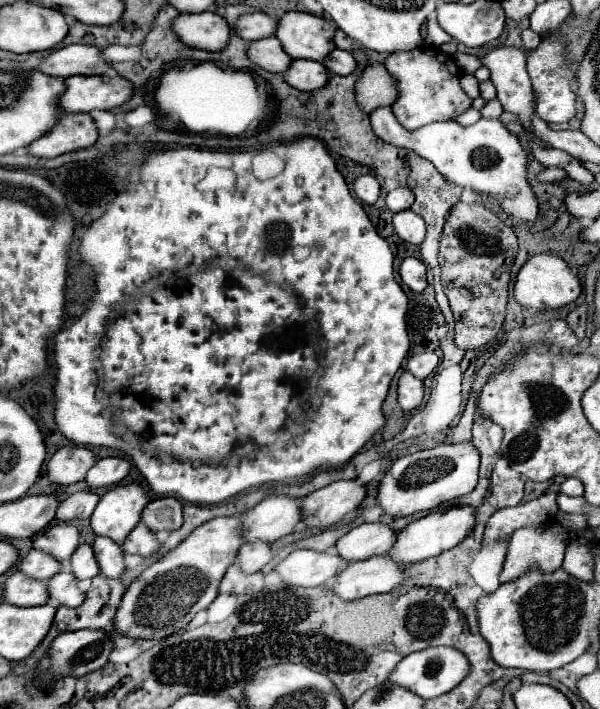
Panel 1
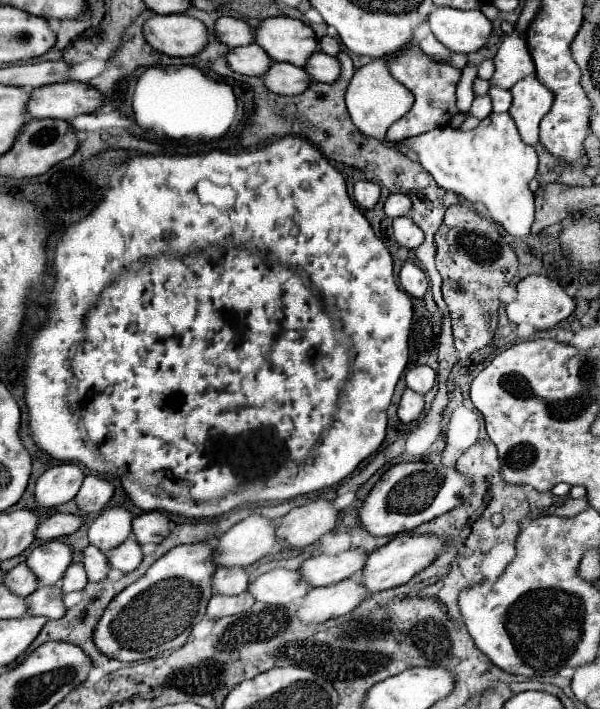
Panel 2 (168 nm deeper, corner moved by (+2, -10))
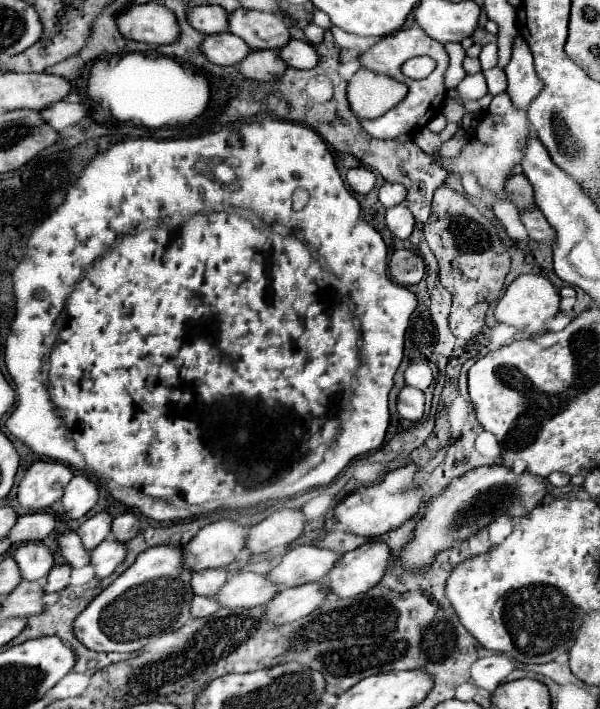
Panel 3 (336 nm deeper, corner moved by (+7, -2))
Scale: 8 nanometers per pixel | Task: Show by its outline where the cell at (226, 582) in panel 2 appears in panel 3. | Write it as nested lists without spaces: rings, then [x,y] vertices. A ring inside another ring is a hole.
[[[225,568],[201,570],[201,572],[193,574],[191,586],[193,586],[193,592],[199,594],[199,596],[213,596],[227,582],[227,578],[229,578],[229,572]]]

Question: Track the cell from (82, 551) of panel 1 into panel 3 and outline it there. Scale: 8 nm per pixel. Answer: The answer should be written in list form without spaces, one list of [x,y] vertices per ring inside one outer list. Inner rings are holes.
[[[69,564],[53,566],[53,570],[47,576],[45,592],[61,592],[63,588],[69,586],[69,576],[71,576],[71,566]]]

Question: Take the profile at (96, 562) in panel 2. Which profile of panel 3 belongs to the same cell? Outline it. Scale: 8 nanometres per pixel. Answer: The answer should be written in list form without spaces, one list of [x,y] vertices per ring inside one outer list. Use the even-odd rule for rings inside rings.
[[[67,532],[63,536],[57,538],[57,546],[65,558],[65,562],[71,568],[81,568],[89,564],[89,550],[85,550],[85,546],[81,546],[81,538],[77,536],[77,532]]]

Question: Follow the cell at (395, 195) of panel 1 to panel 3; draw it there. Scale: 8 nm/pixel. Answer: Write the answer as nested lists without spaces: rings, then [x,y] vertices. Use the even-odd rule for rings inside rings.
[[[385,182],[381,188],[379,188],[379,200],[385,208],[391,208],[391,206],[397,206],[405,200],[407,196],[407,190],[403,184],[391,184],[391,182]]]

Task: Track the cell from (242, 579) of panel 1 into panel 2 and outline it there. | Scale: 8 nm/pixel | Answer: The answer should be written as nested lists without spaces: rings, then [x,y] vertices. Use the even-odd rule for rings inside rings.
[[[246,592],[236,594],[236,596],[212,596],[208,602],[206,616],[212,620],[226,618],[232,614],[246,612],[252,604],[254,604],[254,598],[250,598],[250,594],[246,594]]]

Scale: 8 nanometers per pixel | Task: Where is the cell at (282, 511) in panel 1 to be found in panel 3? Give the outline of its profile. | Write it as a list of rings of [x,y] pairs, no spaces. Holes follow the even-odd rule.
[[[231,518],[203,526],[197,536],[183,546],[185,568],[197,572],[229,566],[245,550],[245,534],[249,534],[249,526]]]

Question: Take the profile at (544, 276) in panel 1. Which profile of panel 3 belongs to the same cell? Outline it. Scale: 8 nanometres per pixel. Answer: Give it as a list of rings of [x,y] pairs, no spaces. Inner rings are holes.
[[[521,274],[509,284],[503,298],[499,300],[499,304],[495,308],[495,318],[499,322],[511,324],[527,334],[539,334],[545,330],[545,320],[559,312],[559,300],[561,300],[561,296],[559,296],[557,288],[545,276]]]

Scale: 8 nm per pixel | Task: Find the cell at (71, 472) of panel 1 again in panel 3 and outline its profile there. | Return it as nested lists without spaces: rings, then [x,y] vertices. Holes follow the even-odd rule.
[[[35,462],[23,476],[19,484],[17,500],[21,506],[39,510],[49,508],[61,498],[65,486],[73,478],[73,472],[63,462]]]

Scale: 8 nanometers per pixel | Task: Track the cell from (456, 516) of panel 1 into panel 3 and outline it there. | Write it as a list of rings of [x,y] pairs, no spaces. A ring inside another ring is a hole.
[[[367,542],[347,552],[323,580],[339,598],[367,592],[381,582],[391,564],[391,548],[385,542]]]

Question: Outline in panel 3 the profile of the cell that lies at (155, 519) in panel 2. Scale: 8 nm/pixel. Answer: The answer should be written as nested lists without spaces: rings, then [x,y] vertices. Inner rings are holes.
[[[125,512],[113,520],[111,530],[119,542],[129,542],[131,538],[135,538],[141,532],[141,520],[133,512]]]

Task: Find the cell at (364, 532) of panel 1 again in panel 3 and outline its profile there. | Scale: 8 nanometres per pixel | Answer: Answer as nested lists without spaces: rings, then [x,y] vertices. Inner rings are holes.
[[[297,546],[283,556],[281,564],[269,572],[269,578],[283,588],[319,582],[339,560],[341,554],[329,548]]]

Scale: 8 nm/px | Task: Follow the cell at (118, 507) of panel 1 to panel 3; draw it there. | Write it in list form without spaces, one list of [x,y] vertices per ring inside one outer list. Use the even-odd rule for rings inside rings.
[[[99,512],[87,518],[77,530],[77,534],[83,540],[83,546],[87,550],[93,550],[95,546],[99,546],[111,534],[111,522],[113,522],[113,516],[109,512]]]

